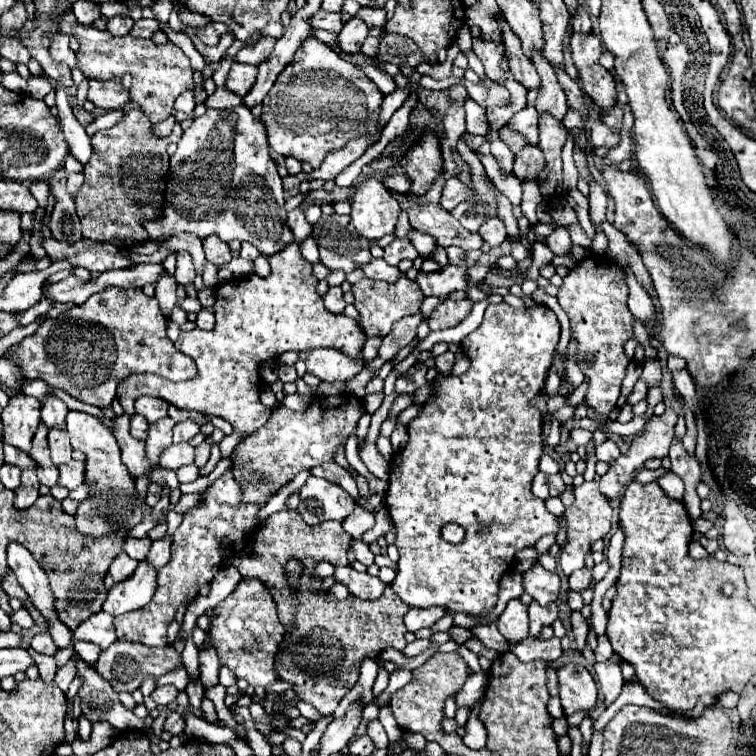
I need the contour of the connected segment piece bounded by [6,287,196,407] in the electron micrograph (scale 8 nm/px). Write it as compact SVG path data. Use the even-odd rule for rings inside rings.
M108 287L56 319L46 319L34 335L10 347L6 357L22 363L28 379L42 379L82 403L110 407L118 383L132 373L156 373L170 381L196 375L194 361L168 341L166 325L156 297L144 295L142 289ZM94 327L98 327L98 391L94 391Z

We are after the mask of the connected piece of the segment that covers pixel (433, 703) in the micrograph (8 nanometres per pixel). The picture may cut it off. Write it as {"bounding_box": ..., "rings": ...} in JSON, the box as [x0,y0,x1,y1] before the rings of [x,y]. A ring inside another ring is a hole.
{"bounding_box":[392,653,468,749],"rings":[[[434,653],[422,667],[414,671],[414,679],[392,693],[392,711],[402,731],[422,733],[426,741],[436,741],[448,749],[448,733],[442,731],[440,721],[444,719],[444,701],[450,695],[456,695],[468,677],[468,665],[458,653]]]}

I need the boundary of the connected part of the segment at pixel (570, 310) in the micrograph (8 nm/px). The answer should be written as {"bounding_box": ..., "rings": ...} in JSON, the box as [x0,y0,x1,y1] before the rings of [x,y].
{"bounding_box":[558,253,634,415],"rings":[[[592,253],[578,261],[578,265],[564,277],[558,291],[558,303],[570,317],[572,337],[578,341],[574,359],[588,381],[584,401],[596,413],[608,415],[616,407],[620,385],[630,363],[630,357],[624,353],[624,343],[634,337],[634,317],[628,309],[626,273],[612,257]]]}

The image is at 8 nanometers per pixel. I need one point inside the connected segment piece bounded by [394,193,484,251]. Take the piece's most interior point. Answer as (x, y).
(428, 218)

